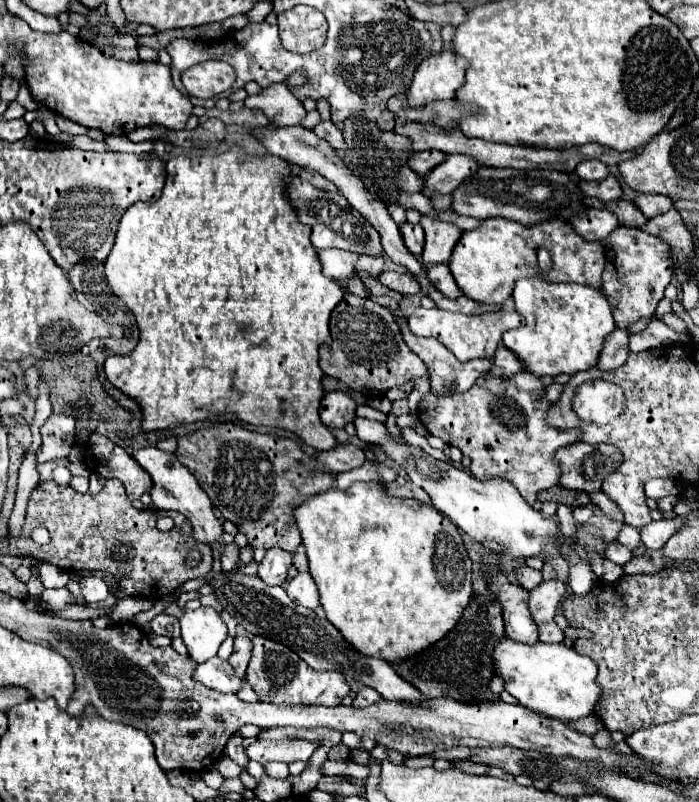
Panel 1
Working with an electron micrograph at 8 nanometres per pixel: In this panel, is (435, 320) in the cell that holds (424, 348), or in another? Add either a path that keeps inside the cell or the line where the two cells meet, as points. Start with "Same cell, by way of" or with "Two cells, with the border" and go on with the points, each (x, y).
Two cells, with the border (407, 319), (407, 326), (414, 335), (437, 339), (448, 351), (451, 351), (456, 356), (458, 361), (468, 362), (479, 358), (493, 358)

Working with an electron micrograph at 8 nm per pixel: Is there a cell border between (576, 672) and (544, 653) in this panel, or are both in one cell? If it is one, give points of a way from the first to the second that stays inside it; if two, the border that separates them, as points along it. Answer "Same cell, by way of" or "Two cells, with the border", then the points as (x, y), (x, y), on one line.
Same cell, by way of (575, 663)

